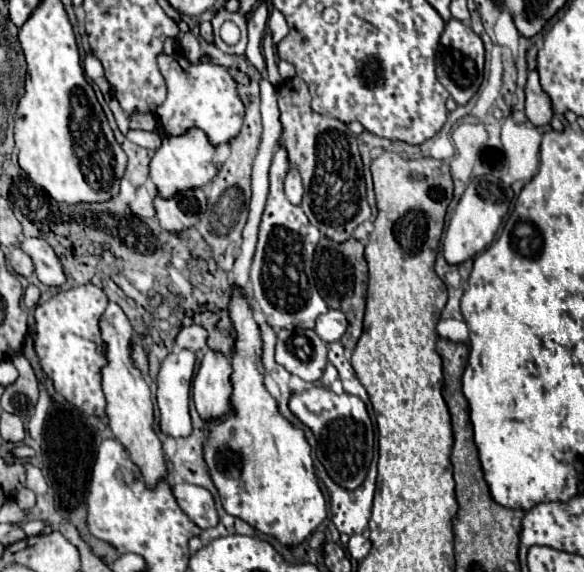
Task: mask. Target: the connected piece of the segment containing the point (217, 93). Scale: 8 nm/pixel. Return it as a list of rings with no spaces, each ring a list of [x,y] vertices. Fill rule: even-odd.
[[[161,53],[157,57],[157,63],[161,75],[167,81],[167,99],[155,109],[155,113],[161,119],[163,131],[167,135],[183,135],[185,129],[199,127],[207,133],[213,145],[219,145],[231,141],[239,133],[245,109],[237,95],[235,81],[225,67],[209,63],[207,57],[203,57],[199,65],[193,65],[183,53]]]

